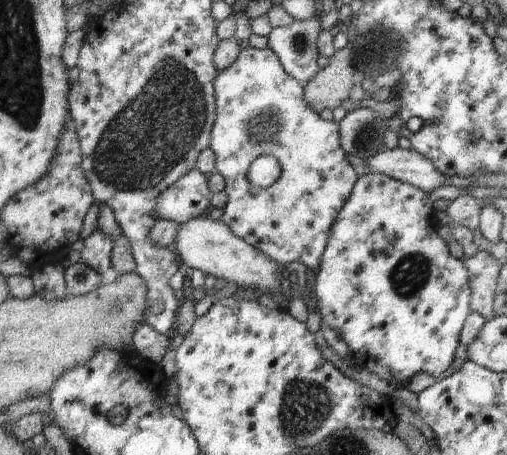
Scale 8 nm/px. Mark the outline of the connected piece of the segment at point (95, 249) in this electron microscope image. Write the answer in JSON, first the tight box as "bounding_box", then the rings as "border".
{"bounding_box":[81,230,114,275],"border":[[[100,230],[83,241],[81,261],[92,267],[99,275],[105,274],[112,268],[114,241]]]}

